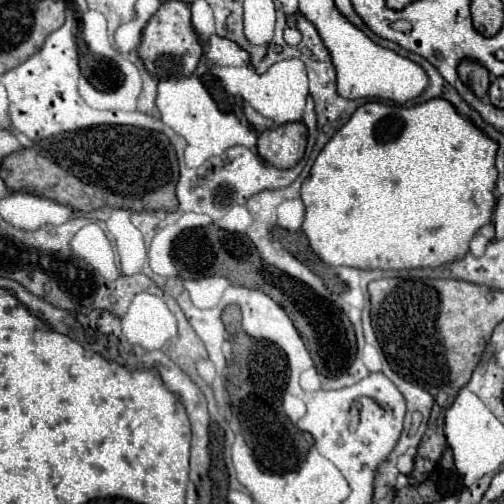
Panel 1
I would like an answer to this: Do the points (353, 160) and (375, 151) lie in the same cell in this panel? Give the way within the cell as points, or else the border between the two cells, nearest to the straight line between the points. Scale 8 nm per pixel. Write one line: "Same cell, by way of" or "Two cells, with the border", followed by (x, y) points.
Same cell, by way of (365, 156)

